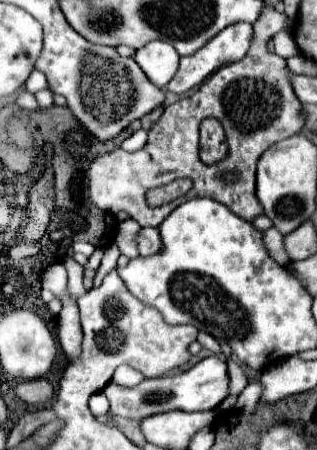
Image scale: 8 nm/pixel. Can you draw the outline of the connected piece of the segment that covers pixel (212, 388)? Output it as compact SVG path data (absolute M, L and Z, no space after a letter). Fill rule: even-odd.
M208 356L184 372L164 378L146 378L134 388L122 388L111 381L104 388L104 394L110 400L110 412L114 416L130 420L144 420L152 414L162 414L168 410L188 410L188 412L214 410L228 396L226 360L222 360L220 356Z

